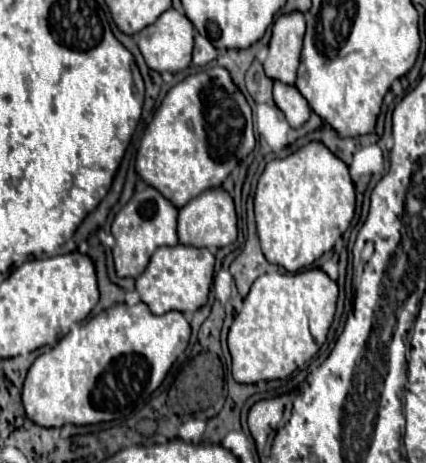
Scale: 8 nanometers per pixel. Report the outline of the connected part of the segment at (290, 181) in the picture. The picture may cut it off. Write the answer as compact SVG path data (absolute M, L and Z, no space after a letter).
M311 141L285 159L269 161L259 177L255 191L255 221L261 239L261 249L265 251L265 259L269 259L269 263L281 265L291 273L301 271L303 267L319 259L325 251L329 251L349 227L353 213L355 213L355 185L351 181L349 169L323 143Z

